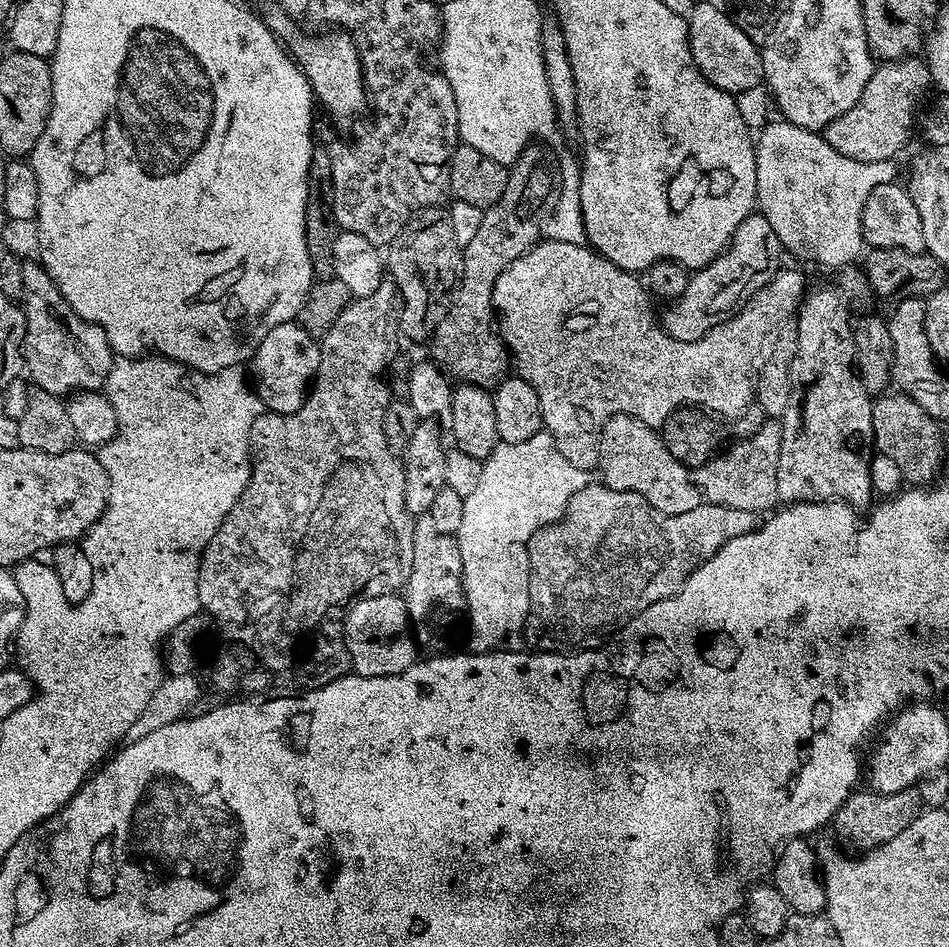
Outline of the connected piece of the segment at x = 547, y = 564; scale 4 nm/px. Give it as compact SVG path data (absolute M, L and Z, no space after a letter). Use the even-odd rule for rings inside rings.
M597 482L597 484L589 483L582 491L574 493L570 498L563 520L559 521L549 531L553 532L548 536L548 545L544 545L544 542L538 542L530 553L528 593L532 603L531 615L535 619L537 616L544 623L545 630L558 643L569 644L569 649L579 650L582 646L596 644L596 641L606 638L617 627L617 624L624 624L625 621L629 621L629 616L635 614L638 609L654 602L662 602L674 595L688 581L688 576L692 571L699 568L701 564L706 563L723 544L730 542L730 538L740 536L744 532L751 532L754 527L754 521L752 520L754 520L753 513L746 510L738 510L730 506L714 506L713 504L710 506L698 506L698 510L690 510L686 514L667 516L658 510L654 510L654 506L650 506L650 502L646 502L646 498L642 498L642 494L627 492L626 490L614 490L600 482Z

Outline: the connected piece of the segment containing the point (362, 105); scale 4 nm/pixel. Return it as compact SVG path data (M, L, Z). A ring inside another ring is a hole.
M332 30L325 40L311 40L296 32L292 36L290 52L302 65L304 74L312 83L312 89L319 103L329 108L336 118L356 118L370 104L368 90L364 87L364 71L360 65L360 55L351 35L340 30Z

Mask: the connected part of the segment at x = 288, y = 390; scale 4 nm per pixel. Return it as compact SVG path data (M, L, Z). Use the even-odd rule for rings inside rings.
M299 322L274 326L274 330L262 338L250 361L251 379L261 405L277 416L294 414L307 400L319 365L320 346L317 337L308 333Z

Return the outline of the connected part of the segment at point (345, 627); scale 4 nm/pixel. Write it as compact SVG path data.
M393 594L391 596L379 596L378 598L366 598L362 602L353 604L347 616L348 621L342 624L342 631L344 639L348 642L348 653L352 659L352 672L355 675L393 676L406 671L408 667L416 663L418 648L410 635L408 607L404 604L403 595Z

